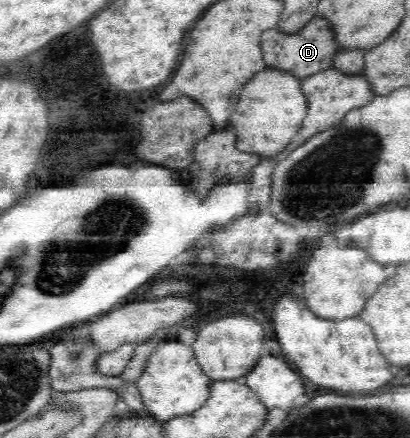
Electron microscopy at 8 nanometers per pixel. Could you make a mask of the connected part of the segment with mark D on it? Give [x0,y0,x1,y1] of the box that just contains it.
[261,17,339,80]

